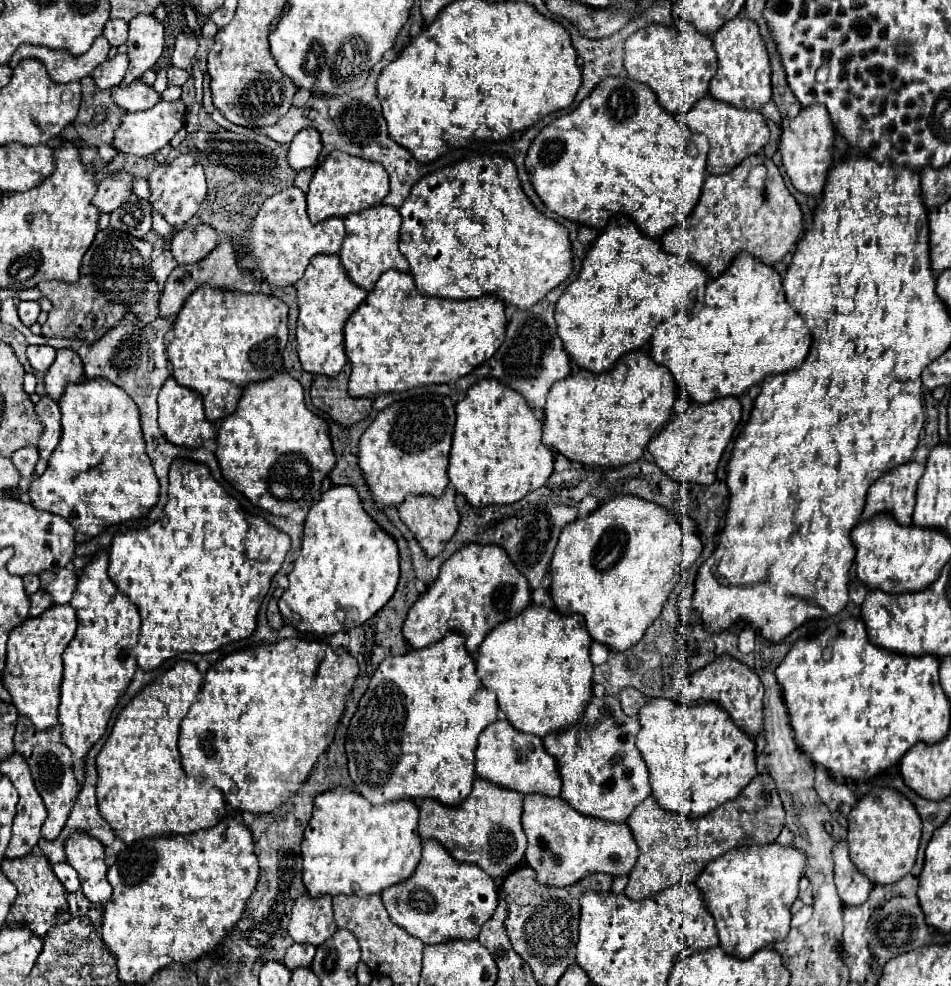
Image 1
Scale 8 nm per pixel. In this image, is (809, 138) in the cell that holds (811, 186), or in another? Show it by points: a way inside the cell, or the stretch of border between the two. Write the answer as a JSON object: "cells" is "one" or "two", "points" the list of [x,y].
{"cells":"one","points":[[805,187],[799,147]]}

